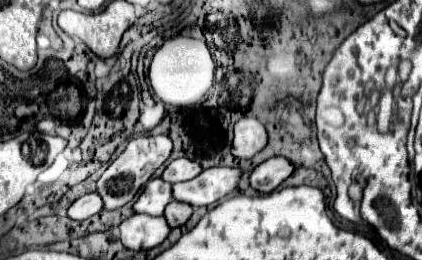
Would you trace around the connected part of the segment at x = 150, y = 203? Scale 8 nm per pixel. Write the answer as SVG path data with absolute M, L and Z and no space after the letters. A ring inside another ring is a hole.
M153 178L147 182L143 192L135 200L133 212L141 212L149 216L163 216L163 210L171 200L173 200L171 184L167 184L161 178Z

